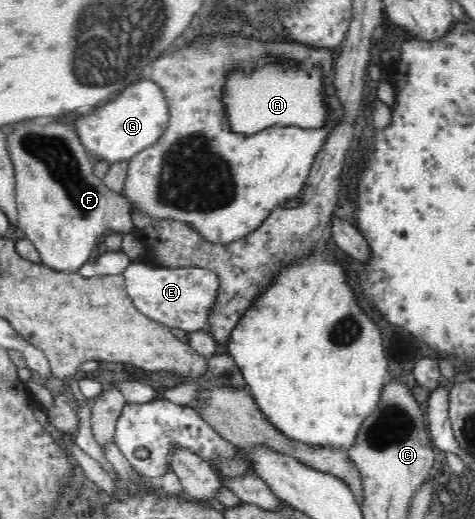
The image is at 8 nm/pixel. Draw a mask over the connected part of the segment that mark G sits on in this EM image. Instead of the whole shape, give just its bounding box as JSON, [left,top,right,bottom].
[71,80,168,163]

